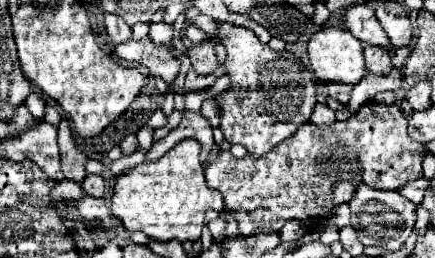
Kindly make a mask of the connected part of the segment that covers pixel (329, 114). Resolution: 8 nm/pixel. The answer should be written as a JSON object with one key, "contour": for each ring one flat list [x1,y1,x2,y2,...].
{"contour":[[317,103,315,105,315,111,311,115,311,123,317,123,317,125,331,125,335,123,335,111,331,111,327,105,323,103]]}

